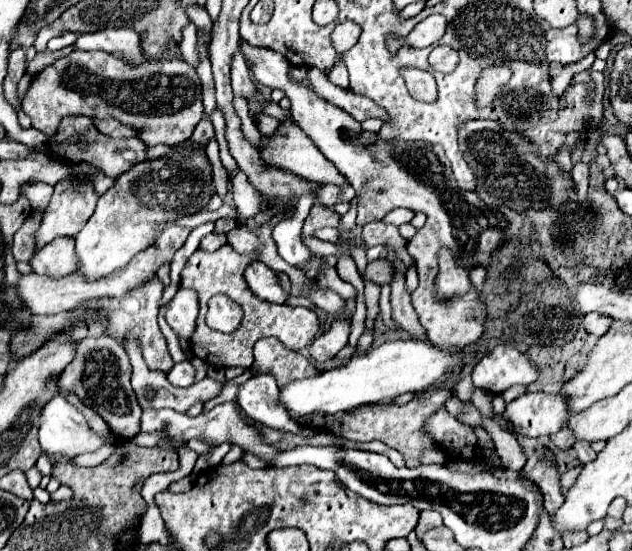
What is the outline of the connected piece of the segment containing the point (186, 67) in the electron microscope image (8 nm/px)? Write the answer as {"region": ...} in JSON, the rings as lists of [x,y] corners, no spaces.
{"region":[[[73,51],[71,55],[55,61],[53,65],[45,67],[39,75],[35,75],[29,83],[29,89],[21,101],[23,111],[31,117],[31,127],[39,129],[45,135],[53,135],[61,117],[65,115],[97,115],[97,117],[115,117],[141,129],[141,141],[145,145],[179,145],[185,143],[195,123],[205,117],[203,99],[201,99],[201,83],[197,81],[195,69],[187,61],[143,61],[141,65],[129,65],[105,51]]]}

